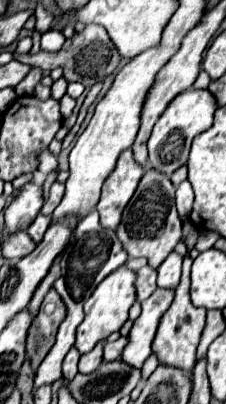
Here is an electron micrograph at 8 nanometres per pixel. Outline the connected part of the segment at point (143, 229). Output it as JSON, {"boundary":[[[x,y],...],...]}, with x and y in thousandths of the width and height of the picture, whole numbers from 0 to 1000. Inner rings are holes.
{"boundary":[[[655,418],[628,433],[575,502],[558,507],[540,552],[513,572],[566,636],[646,636],[655,656],[681,666],[708,661],[708,651],[743,636],[770,606],[805,592],[805,547],[770,507],[770,473],[779,463],[761,458],[743,433],[708,428],[699,418]]]}

